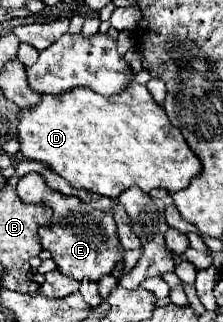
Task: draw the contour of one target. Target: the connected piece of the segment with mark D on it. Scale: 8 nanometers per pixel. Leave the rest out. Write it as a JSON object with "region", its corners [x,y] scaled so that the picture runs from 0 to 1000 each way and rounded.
{"region":[[[596,264],[578,289],[525,289],[525,301],[453,301],[408,276],[327,276],[327,289],[291,289],[274,314],[193,301],[148,339],[94,345],[76,425],[103,488],[202,506],[336,587],[390,587],[507,618],[578,581],[623,581],[641,599],[668,599],[686,581],[731,581],[785,599],[830,587],[910,525],[901,494],[857,469],[812,407],[767,388],[731,326],[713,326],[641,264]]]}

